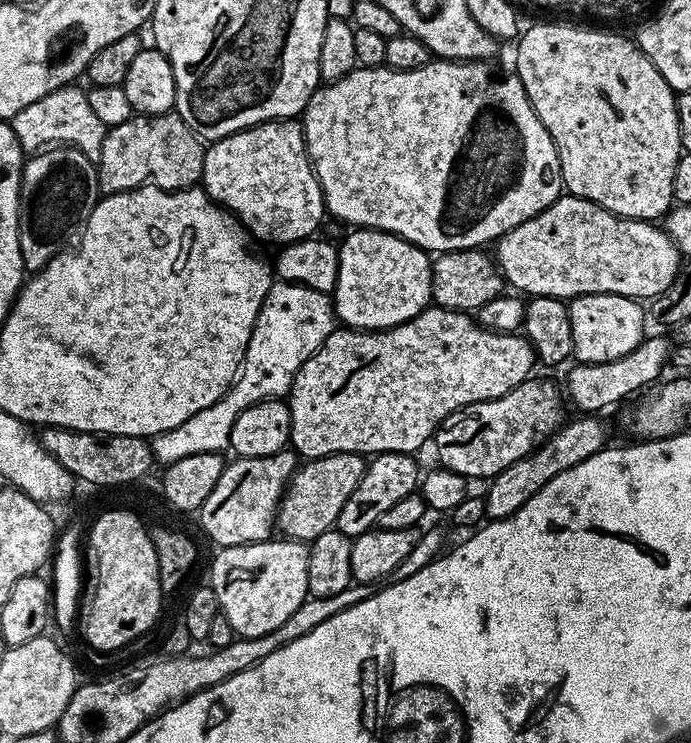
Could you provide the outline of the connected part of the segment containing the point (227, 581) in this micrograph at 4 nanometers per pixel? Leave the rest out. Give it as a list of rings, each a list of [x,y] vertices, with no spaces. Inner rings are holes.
[[[269,538],[256,544],[239,544],[229,548],[220,548],[212,560],[212,580],[210,587],[216,595],[216,607],[219,615],[230,622],[233,633],[237,637],[261,636],[270,634],[270,630],[278,630],[302,602],[309,599],[308,590],[308,550],[309,545],[299,540],[287,538]]]

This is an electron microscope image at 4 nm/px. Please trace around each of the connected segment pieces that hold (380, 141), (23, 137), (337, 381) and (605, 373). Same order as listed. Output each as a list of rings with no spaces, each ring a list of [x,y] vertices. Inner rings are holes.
[[[432,58],[428,63],[418,66],[414,70],[402,70],[401,72],[387,66],[379,68],[357,66],[342,78],[317,88],[303,110],[302,127],[308,157],[324,195],[324,207],[327,215],[331,219],[333,216],[334,219],[341,220],[344,224],[352,224],[348,226],[377,228],[380,232],[389,232],[418,245],[429,254],[439,254],[441,252],[463,252],[466,248],[491,245],[501,236],[508,235],[522,222],[534,218],[539,212],[550,207],[554,201],[560,199],[562,195],[560,159],[546,126],[542,126],[542,122],[522,86],[520,77],[516,75],[515,71],[499,72],[490,65],[491,63],[482,60]]]
[[[76,87],[54,90],[46,94],[46,98],[30,102],[26,110],[18,110],[18,114],[12,116],[10,121],[12,129],[25,153],[35,154],[49,146],[64,145],[82,150],[82,154],[93,158],[99,155],[106,125],[102,122],[102,118],[94,115],[94,110],[90,110],[87,91],[83,87],[81,89]]]
[[[429,306],[423,312],[419,312],[414,319],[383,330],[335,330],[326,338],[326,342],[322,342],[320,349],[296,371],[296,377],[292,379],[292,391],[286,400],[292,415],[291,447],[304,458],[329,456],[335,452],[358,452],[361,454],[369,454],[368,452],[372,452],[371,454],[381,452],[419,453],[419,448],[427,440],[429,443],[435,437],[436,429],[440,427],[440,423],[450,413],[457,412],[459,408],[465,408],[467,404],[477,404],[479,400],[493,400],[502,394],[506,394],[511,388],[518,386],[522,381],[533,375],[532,364],[535,365],[536,363],[537,358],[535,352],[532,351],[532,345],[523,335],[491,332],[488,328],[481,328],[469,313],[455,312],[453,308]]]
[[[649,335],[642,340],[638,347],[628,355],[624,355],[614,362],[582,364],[577,363],[566,378],[564,392],[569,400],[586,414],[594,414],[642,389],[653,385],[664,364],[671,359],[672,342],[664,336]]]

